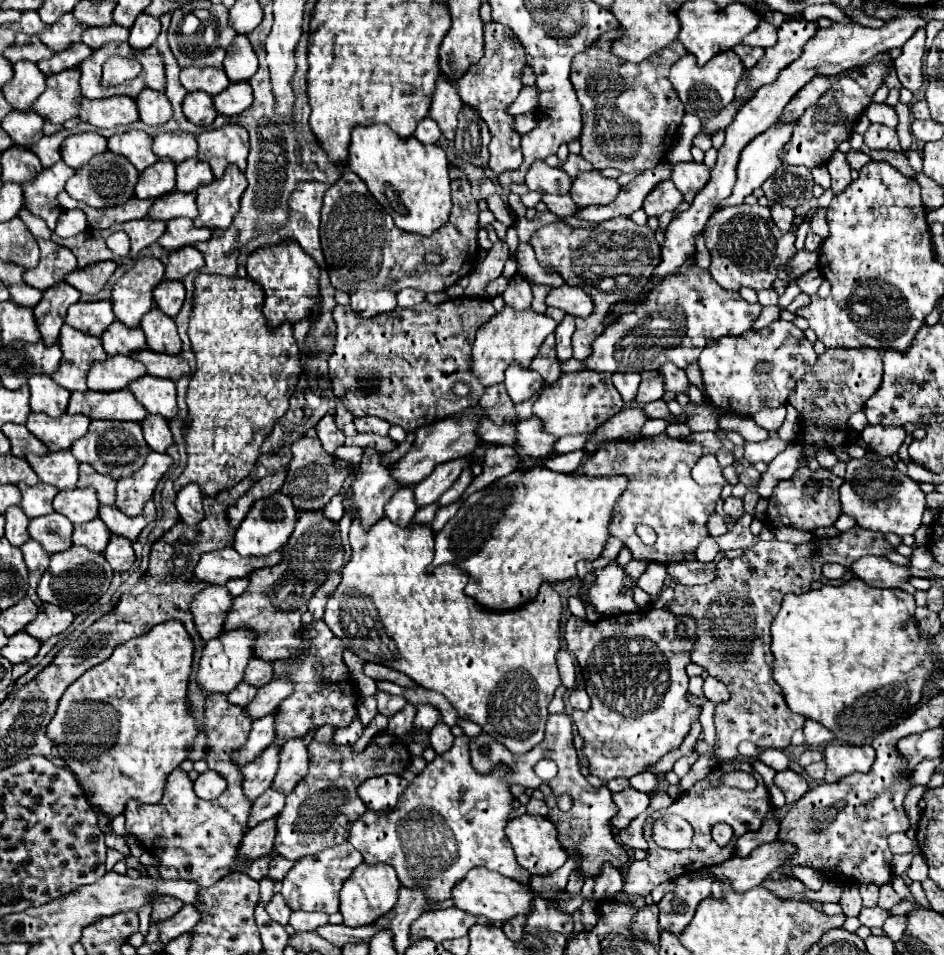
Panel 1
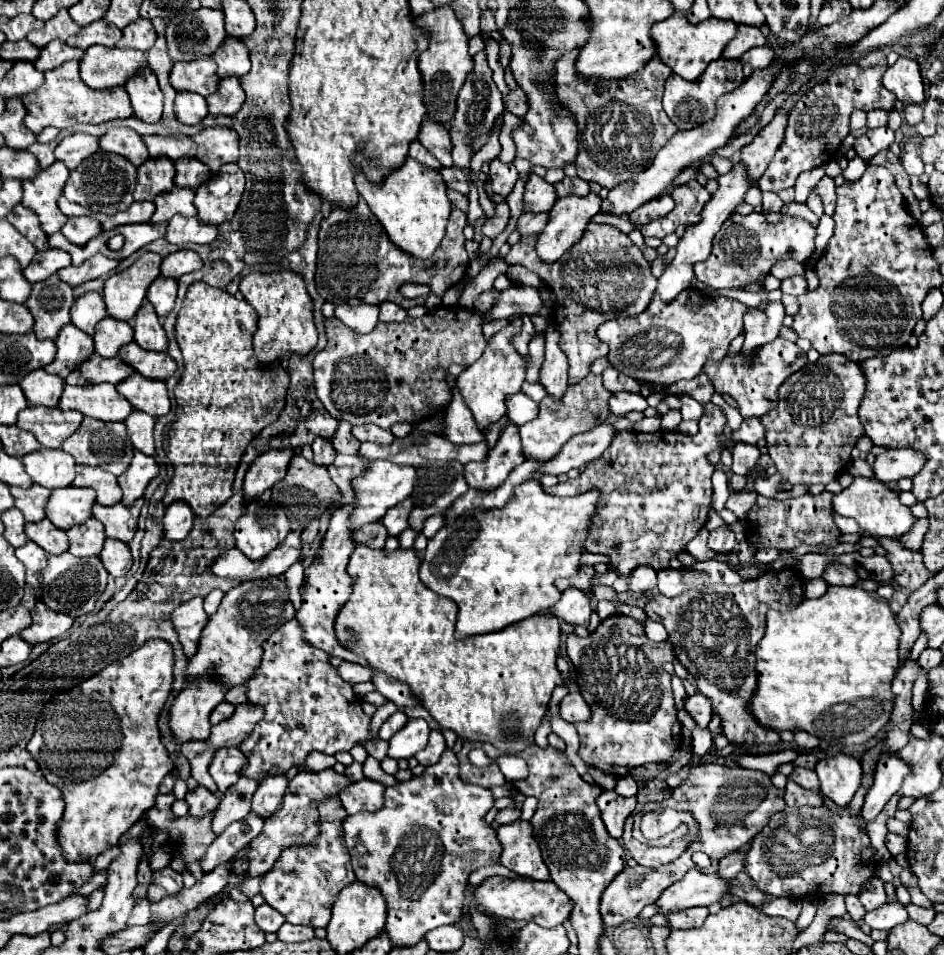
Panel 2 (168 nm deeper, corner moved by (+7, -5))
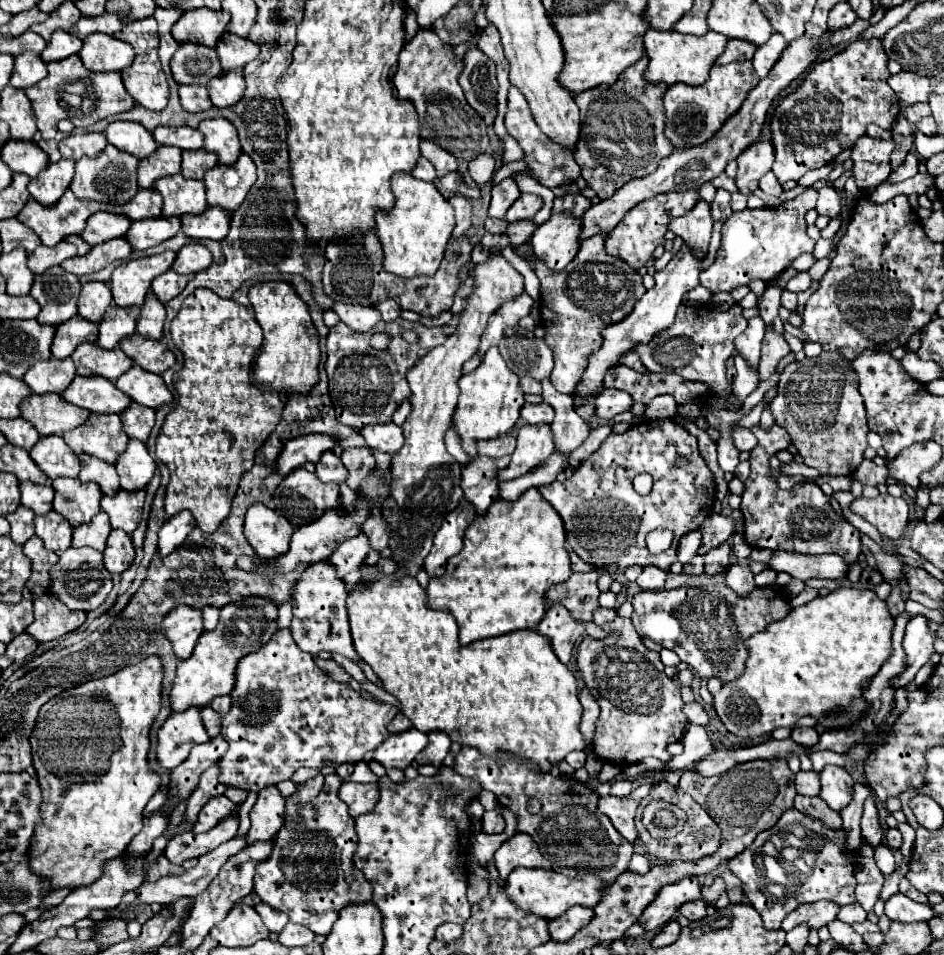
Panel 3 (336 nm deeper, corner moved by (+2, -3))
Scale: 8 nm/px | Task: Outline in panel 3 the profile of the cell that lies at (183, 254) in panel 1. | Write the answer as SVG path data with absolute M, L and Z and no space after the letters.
M188 243L178 251L172 269L178 275L194 275L206 269L210 263L212 263L212 253L202 243Z

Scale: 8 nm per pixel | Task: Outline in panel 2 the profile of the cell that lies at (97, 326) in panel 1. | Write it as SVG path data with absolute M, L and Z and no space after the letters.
M89 291L81 297L75 299L73 309L71 309L71 323L79 327L81 331L93 335L95 325L107 315L105 311L105 301L103 295L97 291Z

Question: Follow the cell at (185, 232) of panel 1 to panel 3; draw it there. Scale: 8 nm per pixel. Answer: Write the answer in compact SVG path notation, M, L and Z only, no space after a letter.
M208 207L200 215L182 215L182 233L192 239L214 239L220 241L226 237L230 227L230 215L222 215L216 207Z

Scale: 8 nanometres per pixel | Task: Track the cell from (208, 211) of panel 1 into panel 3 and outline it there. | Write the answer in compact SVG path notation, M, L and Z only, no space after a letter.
M242 153L238 161L230 167L216 165L206 171L206 201L210 207L220 207L228 213L234 213L246 199L250 187L256 181L256 167L252 159Z

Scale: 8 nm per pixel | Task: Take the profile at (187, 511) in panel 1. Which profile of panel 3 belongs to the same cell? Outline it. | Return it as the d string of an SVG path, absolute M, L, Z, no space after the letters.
M180 511L178 515L170 517L162 529L158 531L158 553L160 555L170 555L172 551L176 551L184 539L188 537L188 533L196 527L194 517L190 515L190 511Z

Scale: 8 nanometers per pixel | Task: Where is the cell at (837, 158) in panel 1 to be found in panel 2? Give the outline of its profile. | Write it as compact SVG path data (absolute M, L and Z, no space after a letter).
M821 177L821 181L815 185L815 193L821 197L823 207L825 207L825 215L833 215L835 211L835 181L831 177Z

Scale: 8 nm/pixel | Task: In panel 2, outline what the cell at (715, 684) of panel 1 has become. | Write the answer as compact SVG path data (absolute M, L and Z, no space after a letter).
M697 693L693 697L687 697L685 709L695 719L695 723L699 727L707 727L709 725L709 721L711 721L711 701L705 695Z

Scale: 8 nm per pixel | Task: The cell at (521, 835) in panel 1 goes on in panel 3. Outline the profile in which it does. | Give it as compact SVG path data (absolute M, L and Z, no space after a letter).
M514 833L508 841L504 841L494 853L494 863L500 879L506 879L506 875L510 875L510 871L516 867L548 867L534 839L530 839L526 833Z

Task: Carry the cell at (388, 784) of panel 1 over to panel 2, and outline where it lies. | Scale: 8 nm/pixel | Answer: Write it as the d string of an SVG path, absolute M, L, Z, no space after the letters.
M361 779L345 789L341 789L339 797L343 801L343 807L349 815L355 815L359 811L377 811L383 805L383 785L371 779Z

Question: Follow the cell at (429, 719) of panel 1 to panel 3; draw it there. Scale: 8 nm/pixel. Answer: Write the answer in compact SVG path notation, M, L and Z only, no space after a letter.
M408 729L402 733L394 733L386 739L386 743L382 743L382 747L376 749L374 759L378 763L382 763L386 769L388 767L396 767L396 769L404 769L408 765L414 763L416 755L428 745L428 735L418 731L418 729Z

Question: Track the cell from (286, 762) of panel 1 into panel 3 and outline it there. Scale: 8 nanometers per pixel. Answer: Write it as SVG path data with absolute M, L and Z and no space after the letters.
M270 785L262 789L250 811L250 821L252 821L252 827L248 831L250 843L274 839L284 823L282 811L284 811L284 797L278 791L278 787Z

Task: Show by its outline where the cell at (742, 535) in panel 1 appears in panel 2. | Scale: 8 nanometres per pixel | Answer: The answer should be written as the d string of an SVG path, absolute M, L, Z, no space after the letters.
M702 527L697 533L697 537L693 537L693 541L689 541L689 545L685 545L685 551L695 559L696 562L704 562L716 556L707 549L709 531Z

